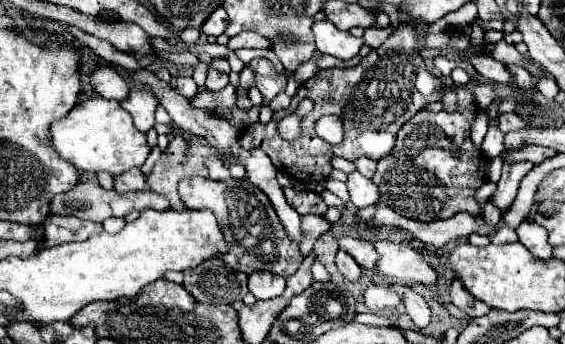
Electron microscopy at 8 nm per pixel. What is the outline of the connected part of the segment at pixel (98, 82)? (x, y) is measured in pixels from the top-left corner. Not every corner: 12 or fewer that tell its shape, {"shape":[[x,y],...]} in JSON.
{"shape":[[98,67],[90,75],[104,99],[124,101],[130,85],[114,69]]}

